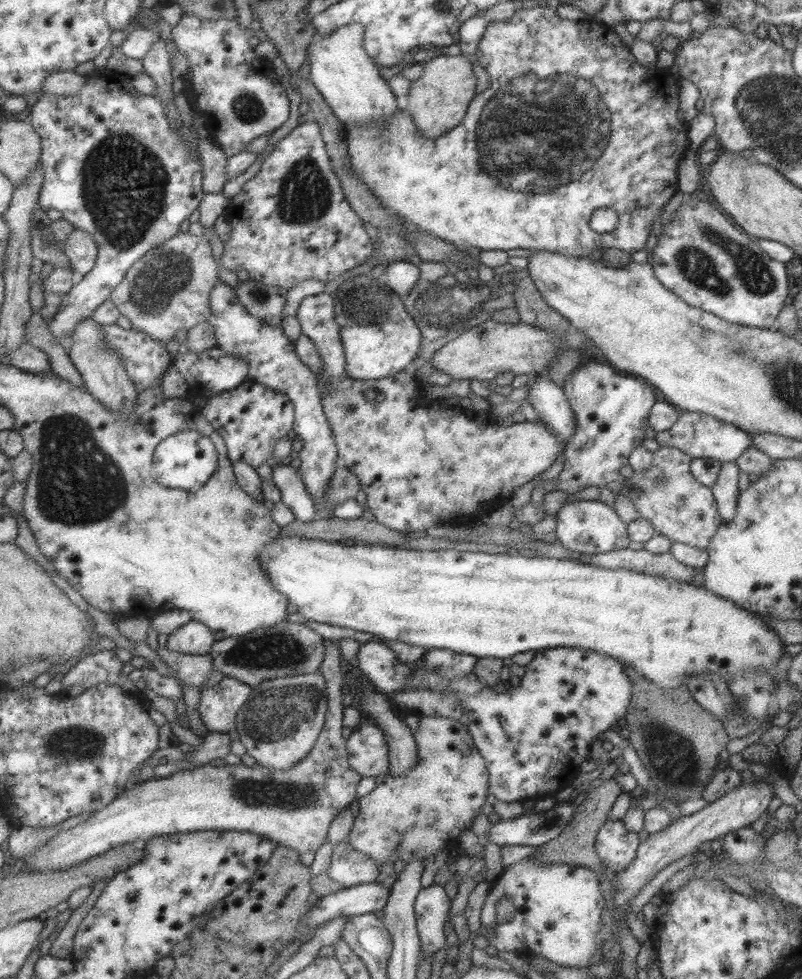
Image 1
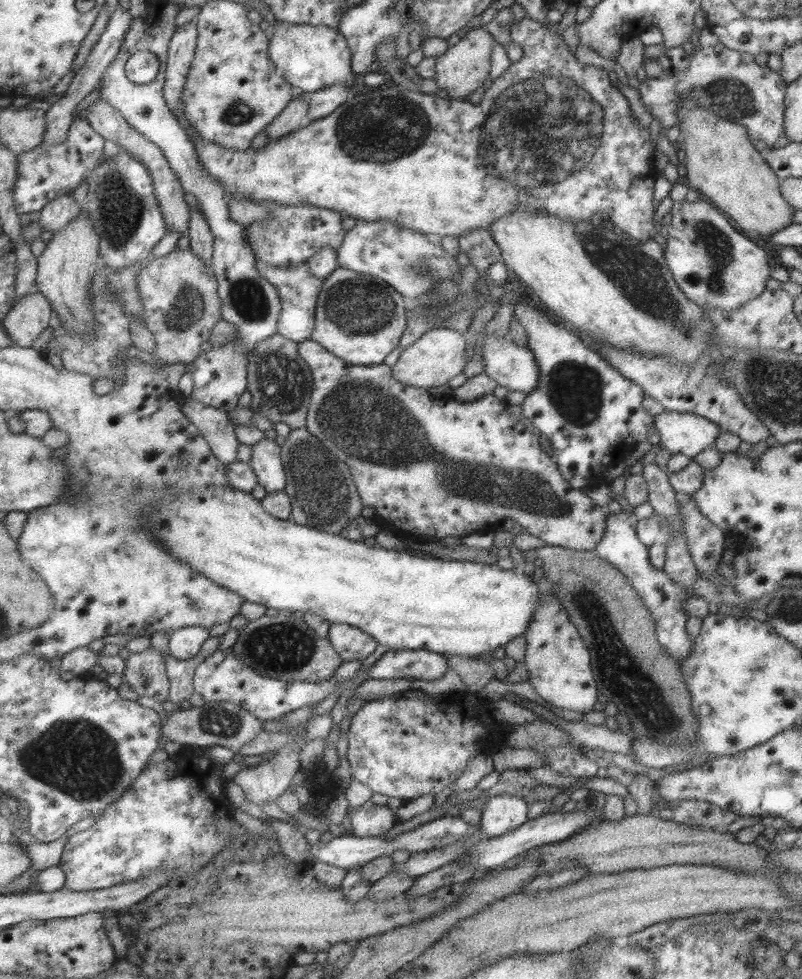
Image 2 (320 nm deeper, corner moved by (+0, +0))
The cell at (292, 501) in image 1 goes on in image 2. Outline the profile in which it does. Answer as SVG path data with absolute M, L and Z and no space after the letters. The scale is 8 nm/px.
M265 438L250 446L251 458L248 465L255 473L259 486L266 492L279 492L285 486L285 472L281 466L280 447Z

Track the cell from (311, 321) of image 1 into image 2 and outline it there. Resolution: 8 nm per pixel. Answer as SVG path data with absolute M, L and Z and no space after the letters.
M255 256L254 267L269 284L275 287L279 295L280 313L277 319L276 332L283 338L296 343L309 339L313 330L315 306L318 292L321 290L322 278L309 272L306 261L296 264L295 267L285 268L267 264Z

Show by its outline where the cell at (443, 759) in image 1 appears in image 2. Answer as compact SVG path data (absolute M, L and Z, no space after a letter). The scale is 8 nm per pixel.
M370 801L357 808L347 809L352 835L359 838L381 837L393 826L396 817L387 805L375 805Z

